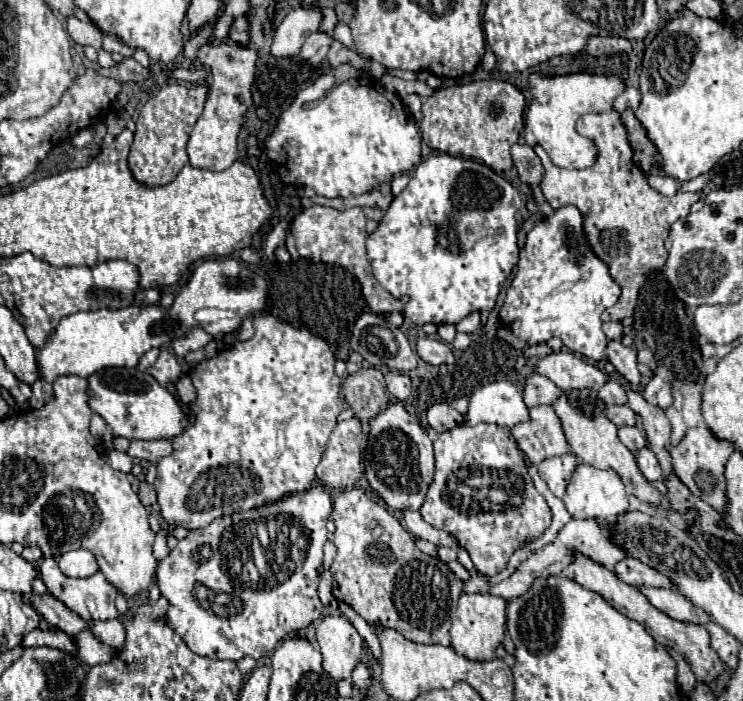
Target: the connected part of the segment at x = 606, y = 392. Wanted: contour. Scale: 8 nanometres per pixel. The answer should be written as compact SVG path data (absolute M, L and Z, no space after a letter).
M611 380L607 382L601 390L599 390L599 398L607 404L607 406L613 406L613 404L627 404L627 396L625 396L625 388Z

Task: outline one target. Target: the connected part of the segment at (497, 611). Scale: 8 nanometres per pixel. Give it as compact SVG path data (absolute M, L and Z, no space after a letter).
M461 594L451 626L451 646L457 654L469 660L493 660L497 646L503 642L507 622L507 600L485 594Z

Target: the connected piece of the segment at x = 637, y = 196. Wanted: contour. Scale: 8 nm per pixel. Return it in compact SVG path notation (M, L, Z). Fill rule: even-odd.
M617 110L601 114L585 114L577 120L577 132L595 140L599 148L597 162L583 170L563 170L551 164L551 158L541 146L535 146L535 154L545 166L541 190L551 208L573 204L585 216L585 232L595 254L607 262L613 280L621 288L621 296L615 306L607 308L601 316L603 322L632 317L637 304L637 286L641 286L641 274L649 266L663 266L667 260L665 240L669 226L685 218L689 208L699 200L695 192L679 192L667 198L653 190L645 178L645 172L633 162L633 148L629 144L627 128L621 122Z

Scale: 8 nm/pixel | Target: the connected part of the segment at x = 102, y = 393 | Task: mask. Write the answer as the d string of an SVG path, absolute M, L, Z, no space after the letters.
M109 368L87 378L91 410L103 416L115 436L127 440L171 440L183 434L187 426L187 414L175 400L175 396L163 388L149 372L137 368Z

